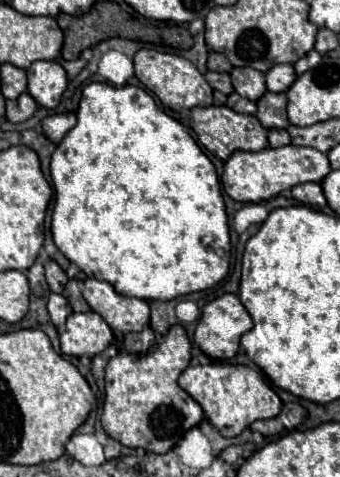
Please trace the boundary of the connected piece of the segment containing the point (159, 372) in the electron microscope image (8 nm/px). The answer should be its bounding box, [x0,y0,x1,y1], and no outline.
[102,325,204,453]

